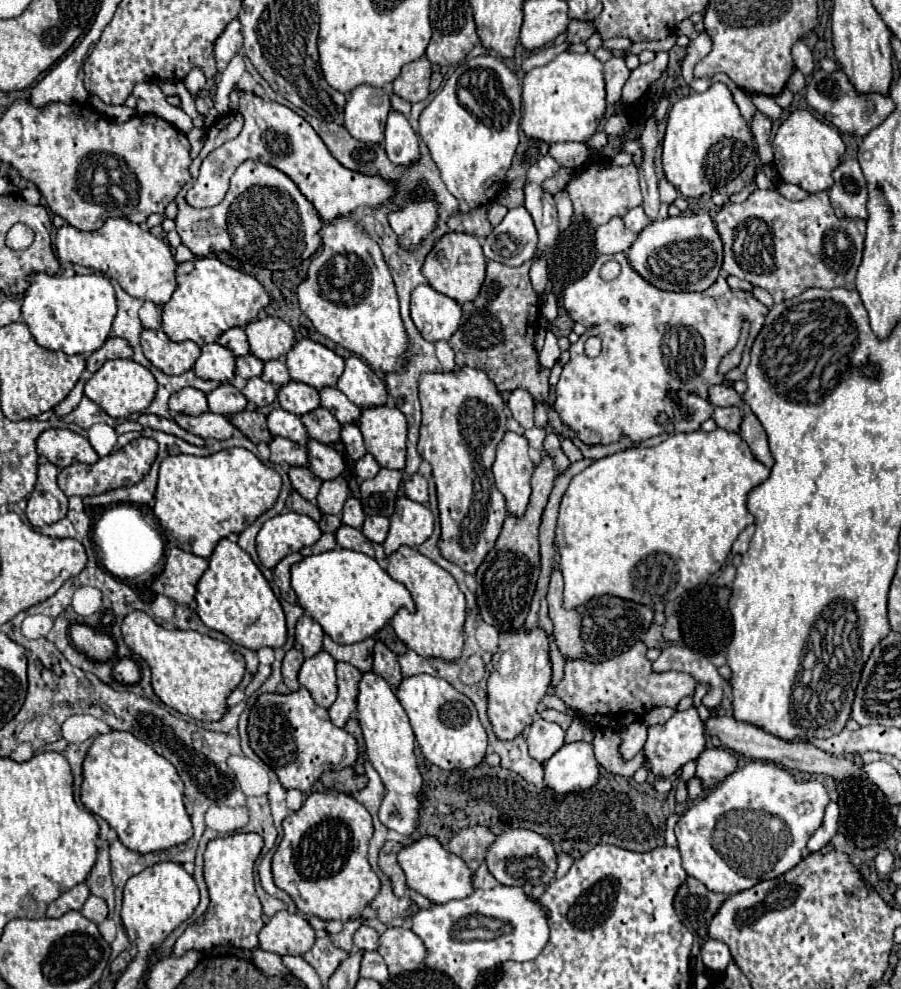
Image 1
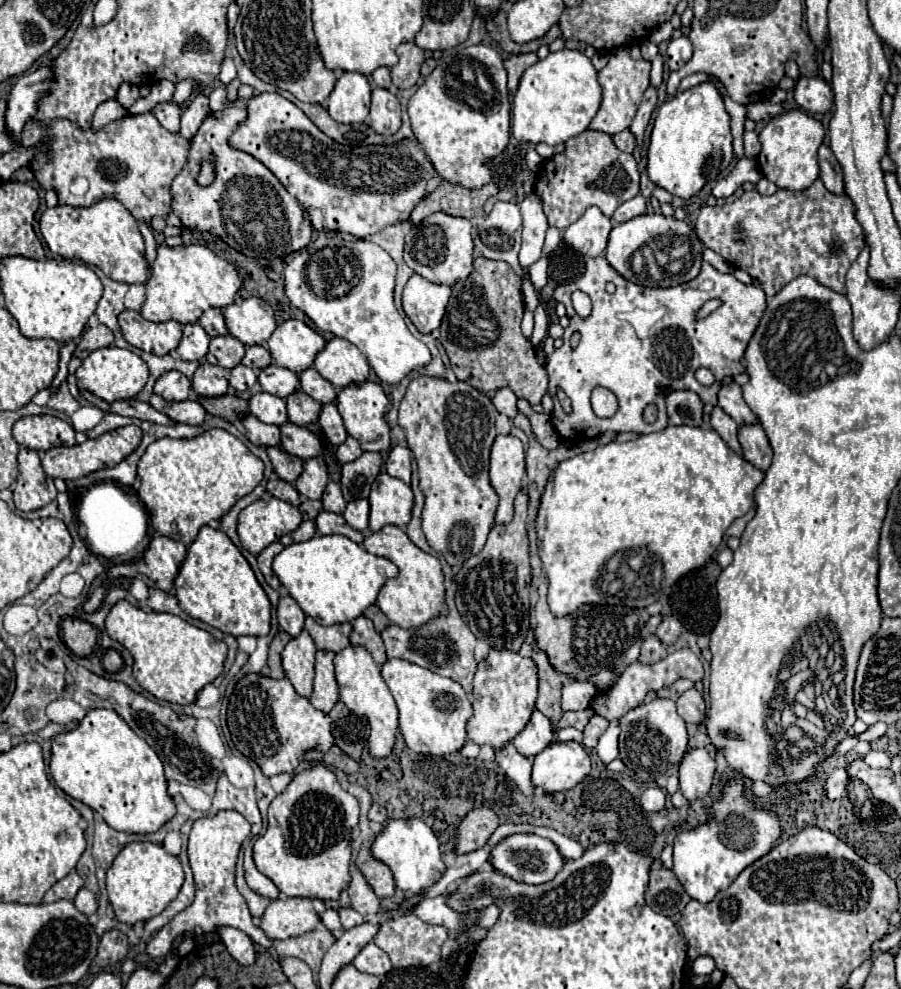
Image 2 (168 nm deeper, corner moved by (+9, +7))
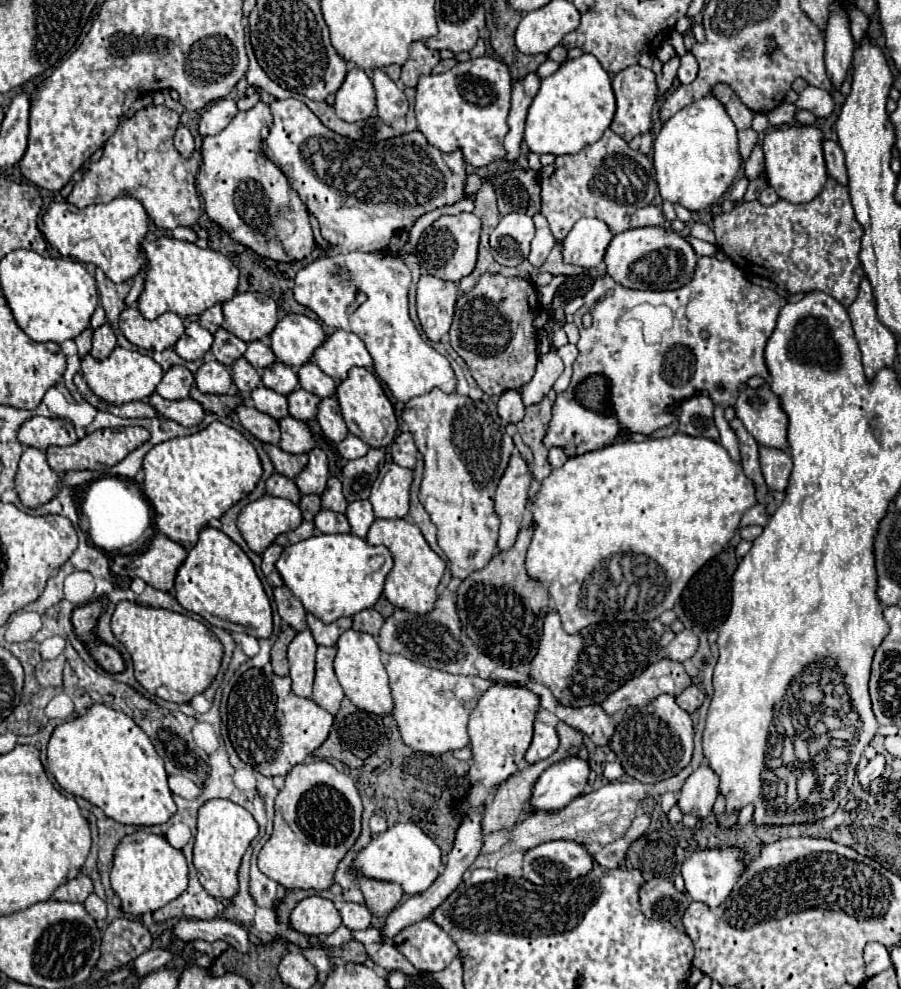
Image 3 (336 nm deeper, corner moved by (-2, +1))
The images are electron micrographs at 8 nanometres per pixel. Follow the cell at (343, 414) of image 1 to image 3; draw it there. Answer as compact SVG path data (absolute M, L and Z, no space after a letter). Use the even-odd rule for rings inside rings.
M305 363L299 369L299 385L309 393L319 395L321 399L333 397L337 387L337 383L329 375L325 375L315 363Z

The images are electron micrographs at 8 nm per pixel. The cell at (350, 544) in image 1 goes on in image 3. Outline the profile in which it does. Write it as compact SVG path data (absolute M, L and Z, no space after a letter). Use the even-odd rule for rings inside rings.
M319 511L315 517L315 527L319 533L351 533L347 517L333 511Z

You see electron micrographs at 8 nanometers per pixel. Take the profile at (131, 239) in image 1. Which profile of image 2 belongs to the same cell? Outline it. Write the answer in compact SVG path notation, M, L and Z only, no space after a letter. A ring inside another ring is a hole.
M102 199L90 207L56 205L40 215L40 233L52 253L66 259L80 259L86 265L96 265L102 273L122 283L144 283L148 265L144 259L144 239L132 213L118 199Z

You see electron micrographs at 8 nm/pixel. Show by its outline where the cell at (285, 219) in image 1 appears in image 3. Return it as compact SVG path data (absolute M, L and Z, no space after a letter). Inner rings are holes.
M259 103L245 113L237 113L219 135L205 137L201 147L203 167L197 173L197 191L203 197L209 219L223 227L231 239L261 257L273 261L297 261L309 257L317 243L313 239L307 207L299 199L297 191L291 189L285 175L265 157L261 149L271 123L273 119L269 107ZM273 225L279 227L279 235ZM287 255L291 259L287 259Z

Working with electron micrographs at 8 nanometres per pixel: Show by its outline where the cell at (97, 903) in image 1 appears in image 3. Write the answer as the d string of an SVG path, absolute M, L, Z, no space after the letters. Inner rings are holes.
M91 893L83 905L85 905L87 913L89 913L93 919L97 919L97 921L103 921L103 919L107 917L105 901L103 901L103 899L99 899L95 893Z

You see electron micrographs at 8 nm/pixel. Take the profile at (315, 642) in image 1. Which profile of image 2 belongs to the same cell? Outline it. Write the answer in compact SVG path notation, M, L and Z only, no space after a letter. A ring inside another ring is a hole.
M282 595L280 597L278 609L276 609L276 617L278 617L280 627L292 637L296 637L296 633L300 633L304 629L304 617L306 615L290 595Z

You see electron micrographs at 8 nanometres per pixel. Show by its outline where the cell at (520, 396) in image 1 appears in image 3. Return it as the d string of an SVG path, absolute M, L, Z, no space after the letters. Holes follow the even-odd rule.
M505 391L497 403L497 411L503 423L519 423L525 415L521 395L517 391Z

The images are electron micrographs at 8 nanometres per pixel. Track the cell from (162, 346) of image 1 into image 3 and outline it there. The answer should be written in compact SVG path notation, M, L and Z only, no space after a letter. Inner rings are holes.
M125 309L119 319L119 327L123 335L145 351L165 351L171 349L179 335L183 335L183 321L175 313L165 313L153 321L145 319L139 309Z

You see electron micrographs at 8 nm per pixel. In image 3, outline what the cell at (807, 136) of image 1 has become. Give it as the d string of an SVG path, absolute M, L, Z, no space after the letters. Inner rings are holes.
M789 125L773 129L763 139L765 151L765 177L777 195L789 203L807 203L815 199L825 181L827 169L823 159L823 133L815 125Z

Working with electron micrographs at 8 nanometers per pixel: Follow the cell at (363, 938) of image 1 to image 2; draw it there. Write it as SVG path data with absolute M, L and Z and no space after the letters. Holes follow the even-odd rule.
M340 907L338 915L340 915L340 923L342 923L344 929L352 929L352 927L364 923L364 917L352 907Z

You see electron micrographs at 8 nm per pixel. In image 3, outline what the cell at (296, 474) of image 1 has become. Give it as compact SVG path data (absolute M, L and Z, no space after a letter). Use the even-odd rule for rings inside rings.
M269 443L263 447L269 453L275 465L275 471L287 479L295 479L295 475L299 475L299 471L303 471L303 467L307 465L307 455L291 455L291 453L285 453L281 447L269 445Z

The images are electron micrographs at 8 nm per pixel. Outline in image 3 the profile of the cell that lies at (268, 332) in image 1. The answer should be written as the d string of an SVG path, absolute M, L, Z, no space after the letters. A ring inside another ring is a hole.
M237 293L233 299L223 303L223 329L233 333L245 343L261 341L271 335L277 317L277 305L263 293Z

